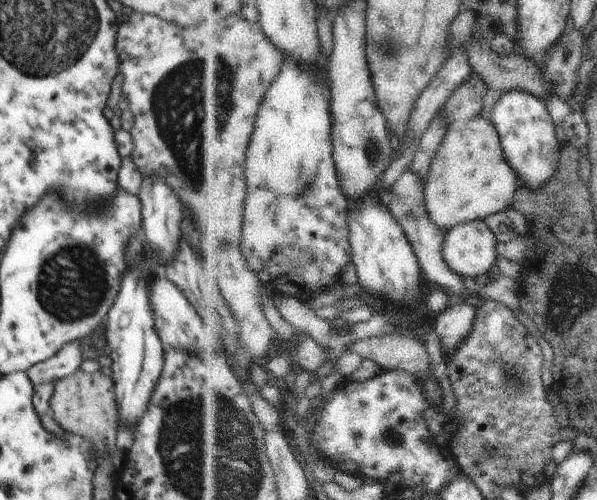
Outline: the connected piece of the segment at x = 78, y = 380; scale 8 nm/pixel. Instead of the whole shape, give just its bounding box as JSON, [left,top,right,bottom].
[50,370,124,469]

